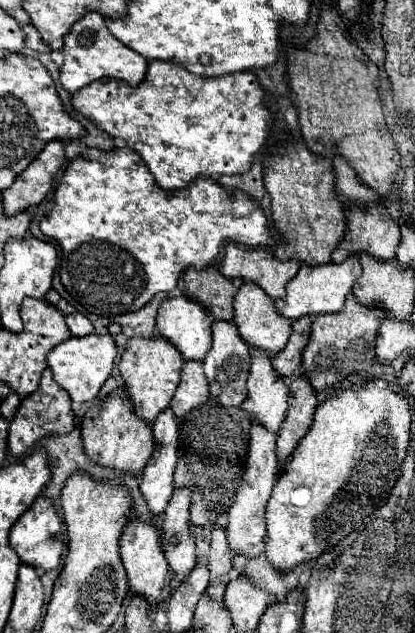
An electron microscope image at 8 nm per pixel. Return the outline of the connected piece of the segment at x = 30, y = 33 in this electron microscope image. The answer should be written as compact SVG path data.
M31 22L25 24L23 30L25 30L25 36L27 36L27 46L29 46L29 48L33 48L33 50L37 50L37 52L49 50L49 48L45 46L45 42L39 38L39 32L35 30L35 26L31 26Z

